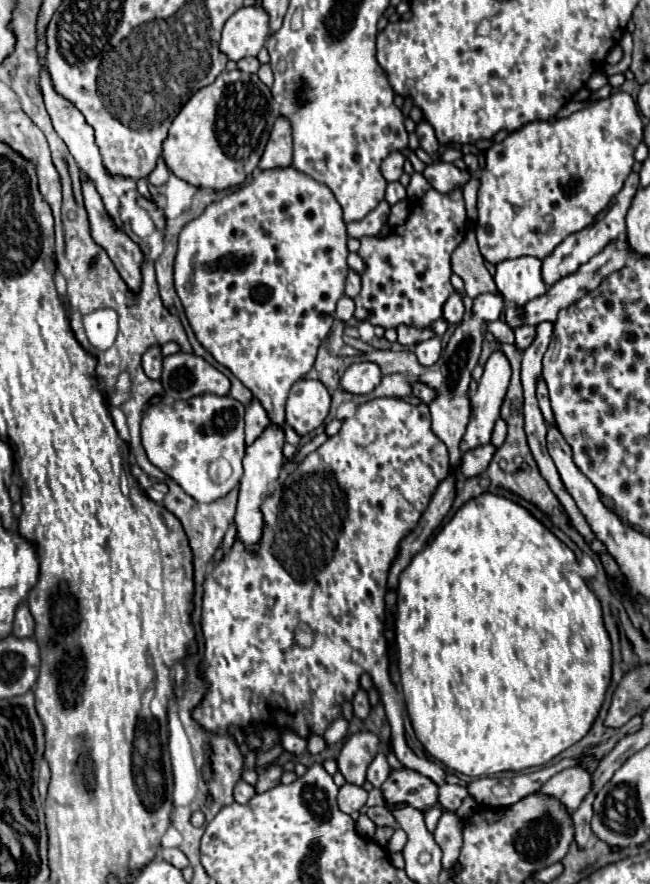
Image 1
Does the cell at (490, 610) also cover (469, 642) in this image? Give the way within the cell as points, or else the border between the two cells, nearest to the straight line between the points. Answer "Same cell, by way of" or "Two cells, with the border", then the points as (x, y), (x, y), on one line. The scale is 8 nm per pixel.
Same cell, by way of (476, 629)

